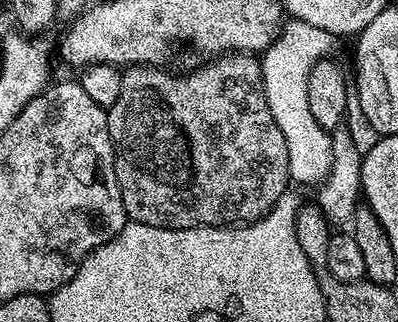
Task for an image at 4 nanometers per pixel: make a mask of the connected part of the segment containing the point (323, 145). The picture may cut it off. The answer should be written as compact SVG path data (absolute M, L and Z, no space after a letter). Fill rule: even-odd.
M287 20L273 43L260 57L262 62L262 86L276 119L276 127L284 135L288 147L288 171L291 182L299 181L302 185L317 186L325 181L332 167L331 134L312 115L308 108L308 75L312 67L327 56L324 45L332 41L332 35L320 27L312 27L307 21Z

